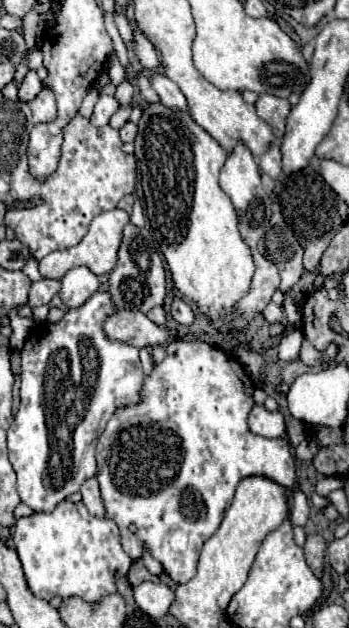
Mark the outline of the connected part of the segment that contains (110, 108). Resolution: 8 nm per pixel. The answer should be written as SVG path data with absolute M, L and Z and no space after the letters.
M99 96L93 116L91 116L91 124L93 126L107 126L109 118L117 112L117 108L119 108L119 104L113 96Z

